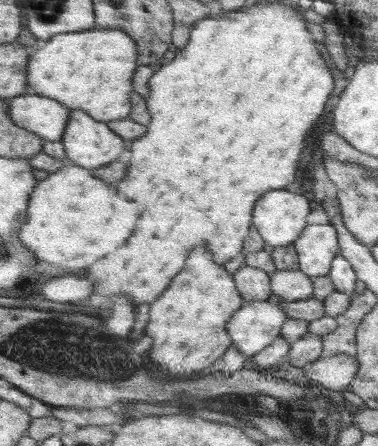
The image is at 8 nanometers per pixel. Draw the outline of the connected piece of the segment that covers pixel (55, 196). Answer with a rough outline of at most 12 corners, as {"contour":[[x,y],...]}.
{"contour":[[71,164],[38,181],[23,246],[77,271],[131,237],[141,207]]}

